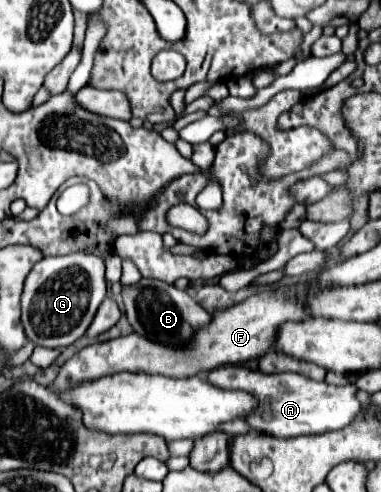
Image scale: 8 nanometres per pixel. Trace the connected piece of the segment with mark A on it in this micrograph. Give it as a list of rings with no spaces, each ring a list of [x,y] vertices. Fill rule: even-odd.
[[[221,366],[213,372],[205,374],[205,380],[209,384],[217,384],[217,388],[229,388],[229,390],[243,390],[251,396],[257,396],[261,400],[261,412],[257,416],[249,416],[245,420],[253,430],[275,434],[277,438],[295,438],[305,434],[325,434],[331,430],[345,428],[359,412],[361,404],[355,398],[357,388],[347,386],[329,386],[325,382],[315,382],[311,378],[305,378],[301,374],[261,374],[253,372],[249,368],[241,366]],[[269,410],[269,420],[267,420]]]

